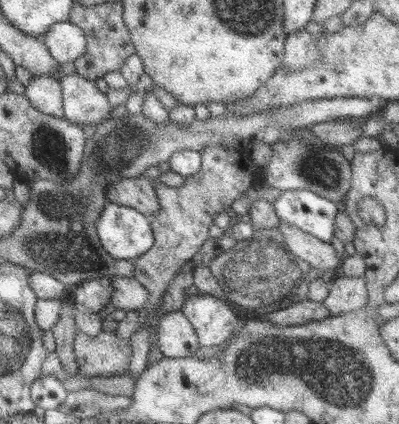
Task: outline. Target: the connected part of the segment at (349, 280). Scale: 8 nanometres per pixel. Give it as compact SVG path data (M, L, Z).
M336 275L330 281L329 294L323 304L332 316L346 317L362 309L369 302L365 277Z

